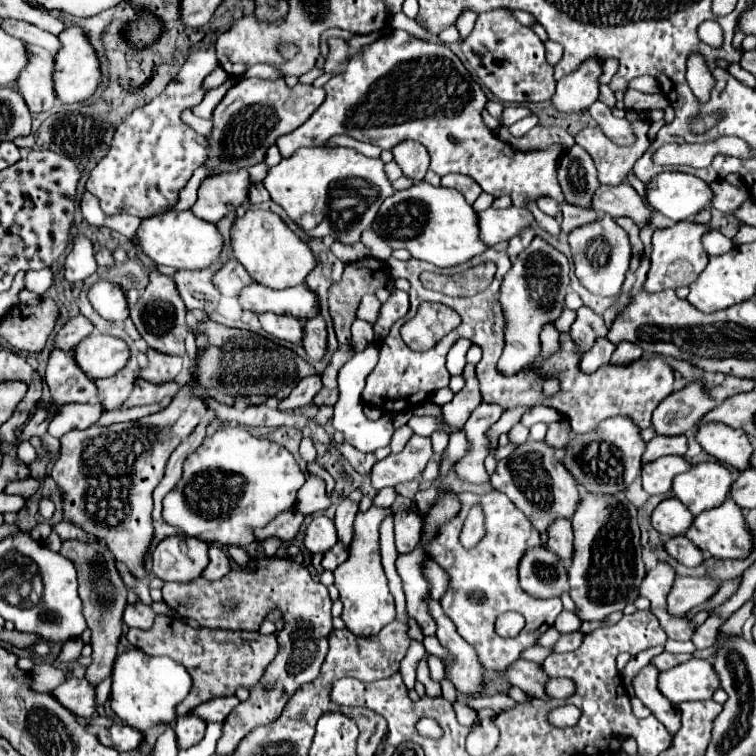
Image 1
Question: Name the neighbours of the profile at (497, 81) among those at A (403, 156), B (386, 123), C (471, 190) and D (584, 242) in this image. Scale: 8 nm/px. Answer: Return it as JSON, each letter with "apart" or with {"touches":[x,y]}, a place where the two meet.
{"A":"apart","B":{"touches":[470,70]},"C":"apart","D":"apart"}

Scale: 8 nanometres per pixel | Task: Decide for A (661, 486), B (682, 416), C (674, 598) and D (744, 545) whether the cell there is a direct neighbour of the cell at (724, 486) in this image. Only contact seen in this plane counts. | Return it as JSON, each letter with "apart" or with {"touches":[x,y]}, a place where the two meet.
{"A":{"touches":[675,476]},"B":"apart","C":"apart","D":{"touches":[713,507]}}

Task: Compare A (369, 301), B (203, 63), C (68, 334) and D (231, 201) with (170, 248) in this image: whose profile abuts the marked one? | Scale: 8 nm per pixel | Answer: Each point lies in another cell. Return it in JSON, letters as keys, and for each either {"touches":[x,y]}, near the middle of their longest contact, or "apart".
{"A":"apart","B":{"touches":[155,215]},"C":"apart","D":{"touches":[202,218]}}

